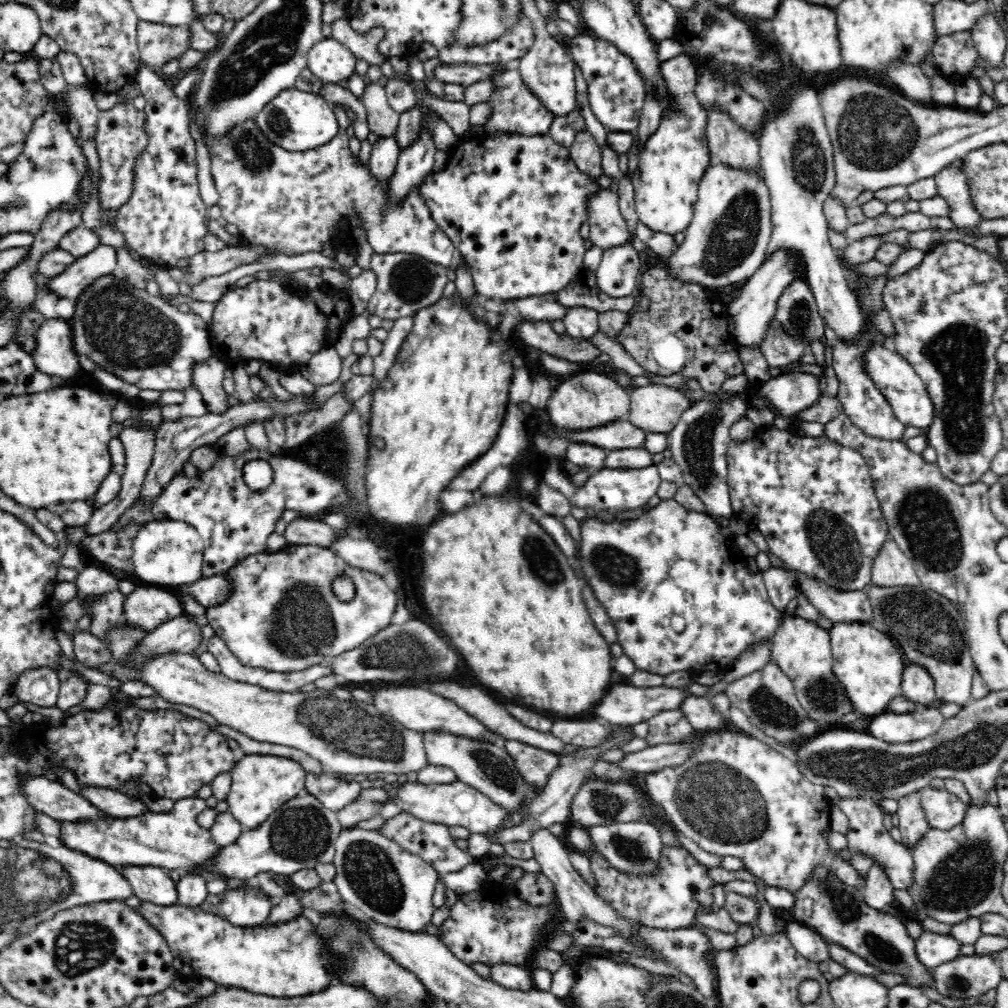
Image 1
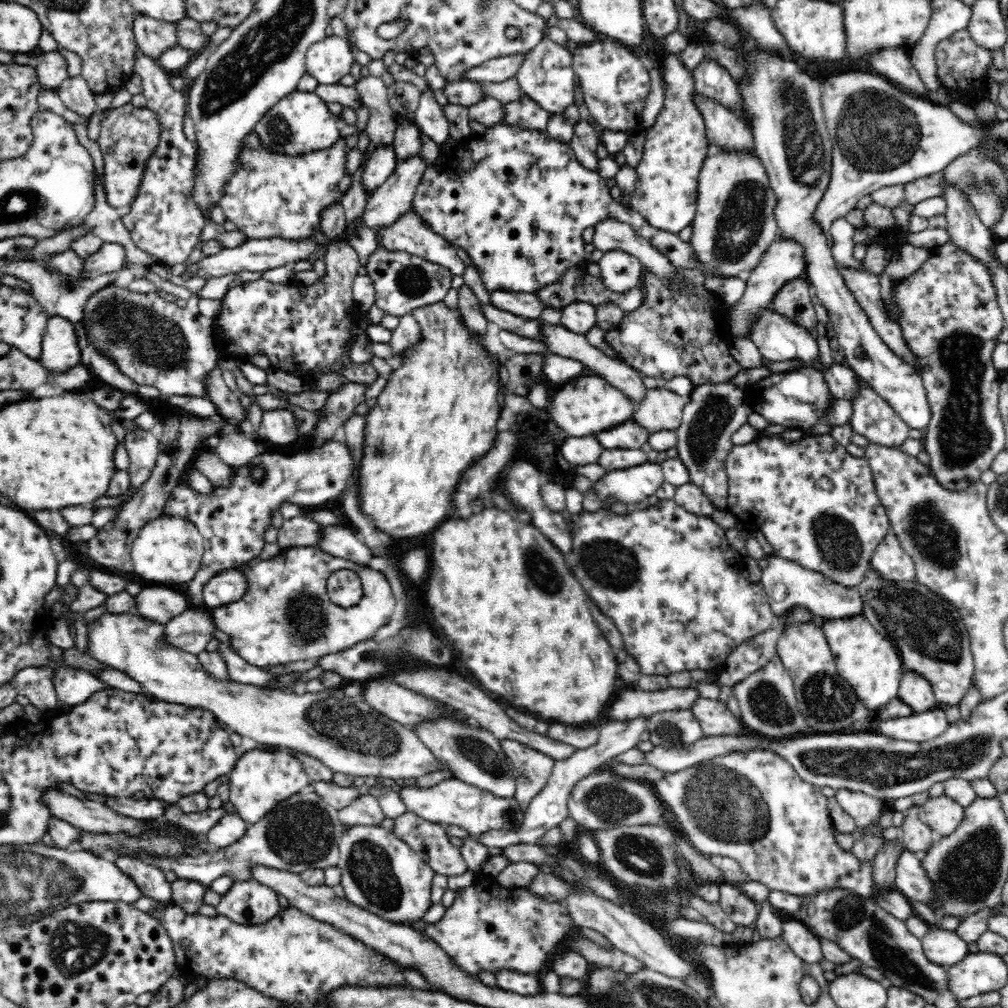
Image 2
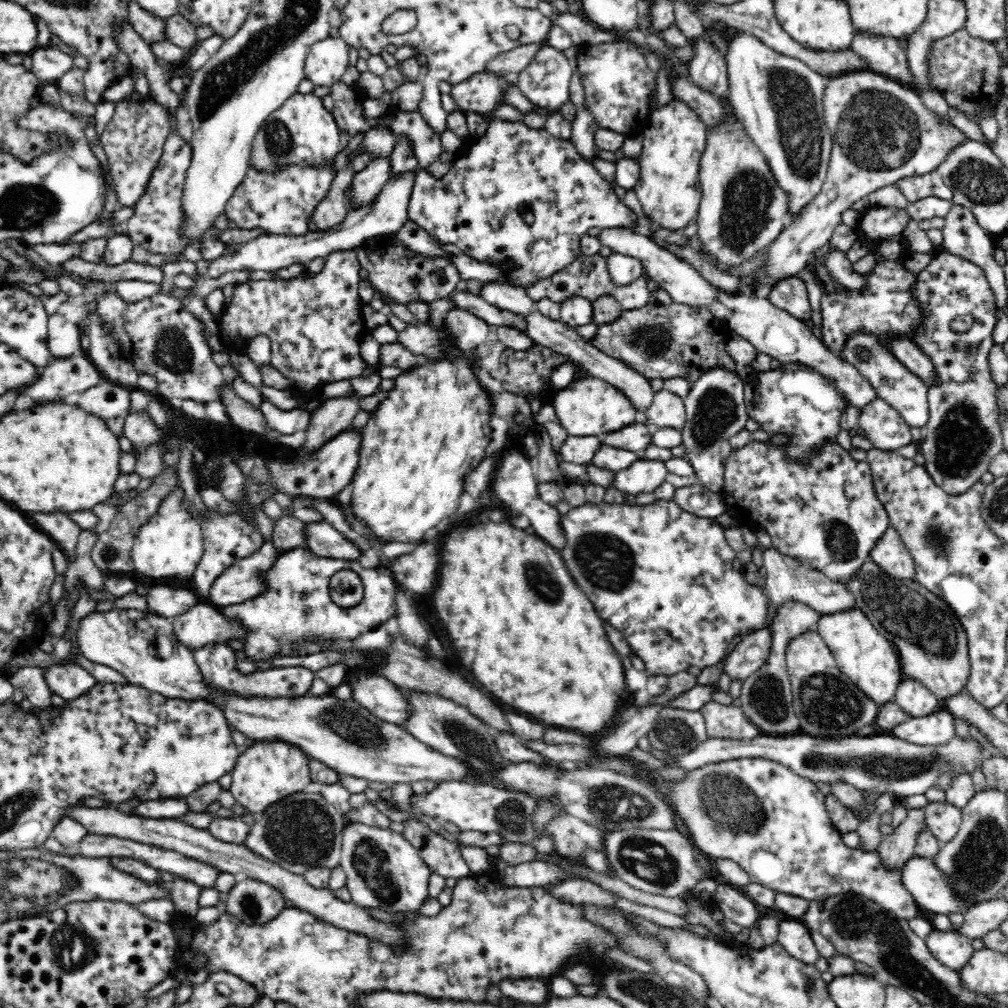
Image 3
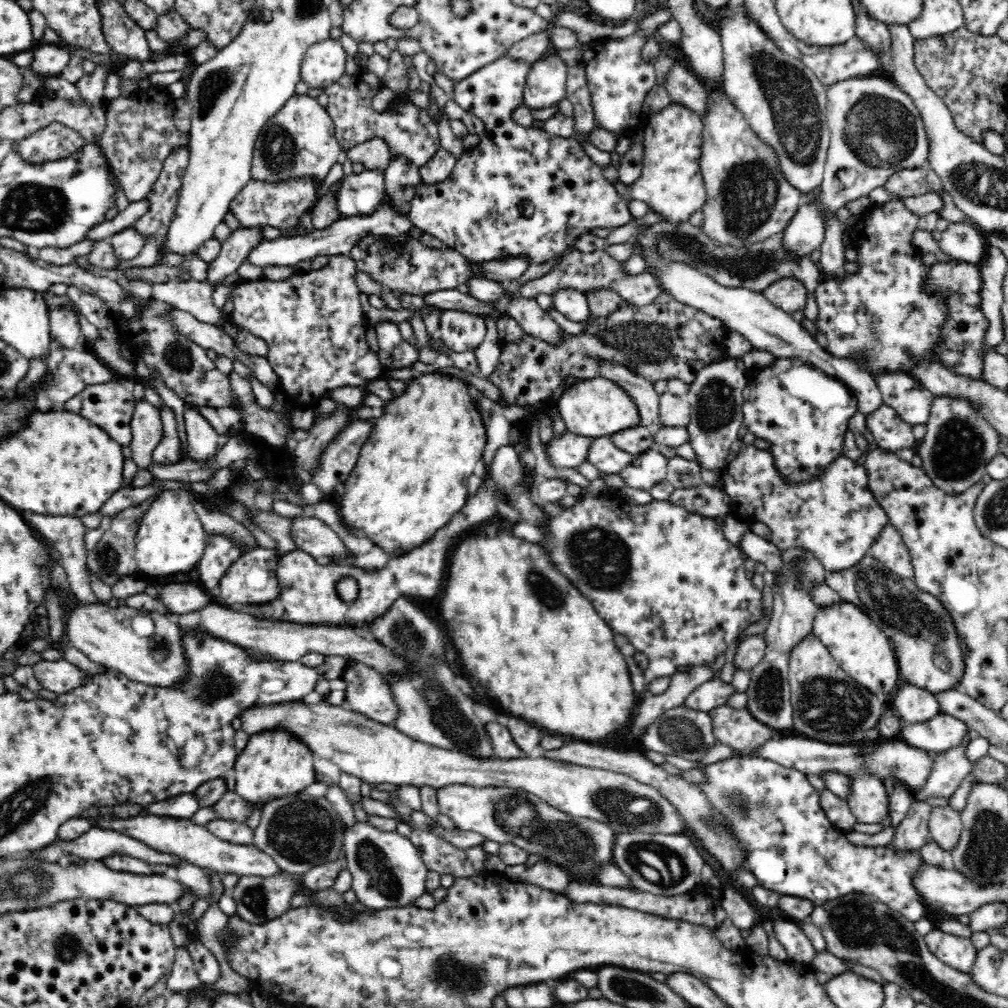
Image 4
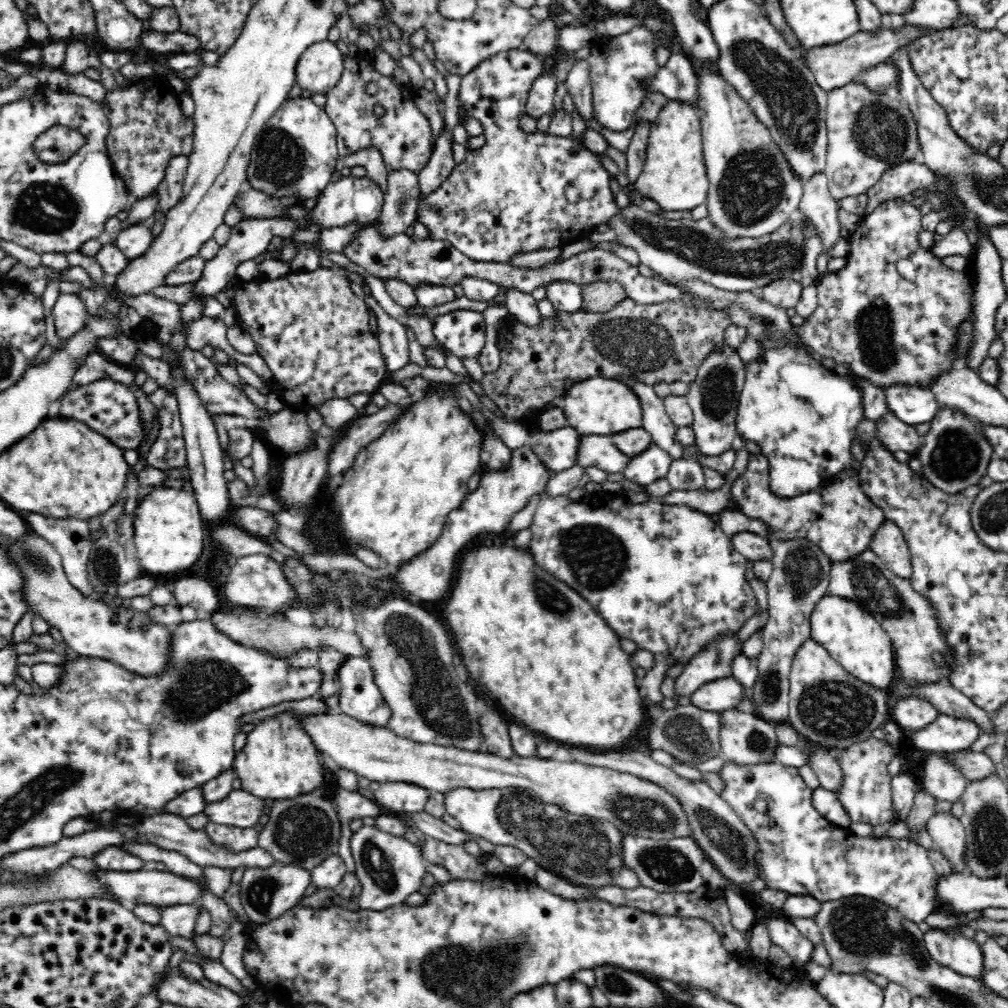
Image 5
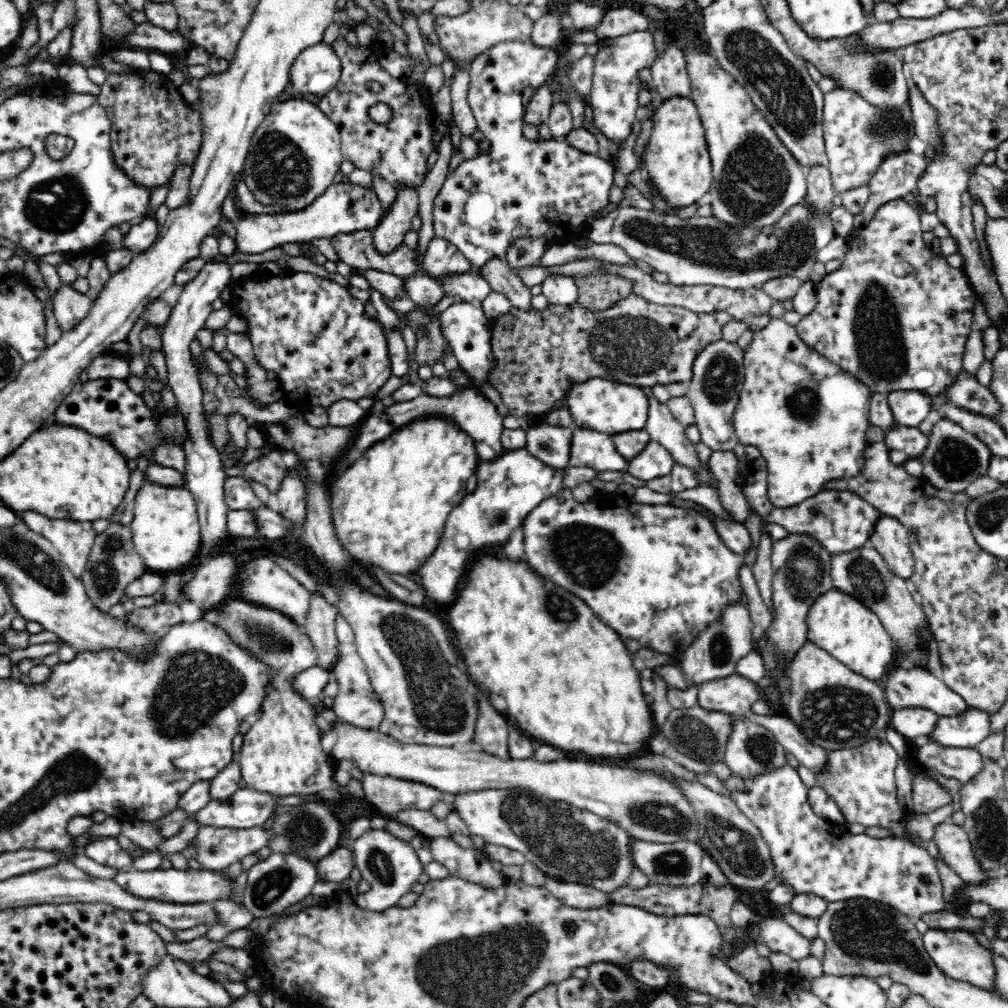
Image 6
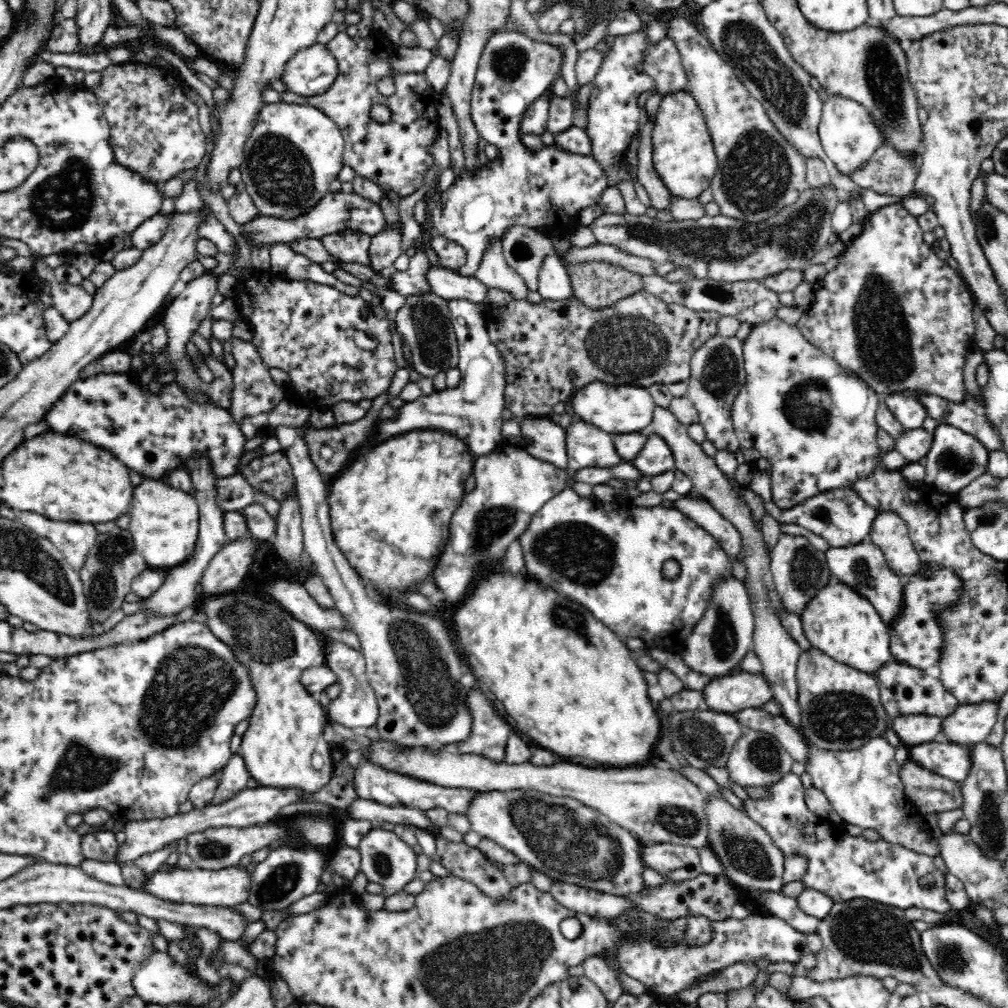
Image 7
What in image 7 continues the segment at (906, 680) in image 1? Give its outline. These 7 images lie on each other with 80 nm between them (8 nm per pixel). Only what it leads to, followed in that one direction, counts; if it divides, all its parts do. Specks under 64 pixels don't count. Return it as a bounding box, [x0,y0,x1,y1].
[889,714,943,747]

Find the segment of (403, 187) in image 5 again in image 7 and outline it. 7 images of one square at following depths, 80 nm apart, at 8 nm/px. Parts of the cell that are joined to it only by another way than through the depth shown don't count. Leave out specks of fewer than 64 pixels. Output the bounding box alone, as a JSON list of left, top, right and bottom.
[368,228,402,275]

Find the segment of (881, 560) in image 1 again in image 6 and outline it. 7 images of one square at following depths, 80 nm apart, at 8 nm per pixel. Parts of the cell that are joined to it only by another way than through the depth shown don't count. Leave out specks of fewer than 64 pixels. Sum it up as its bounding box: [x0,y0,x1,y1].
[869,515,915,578]

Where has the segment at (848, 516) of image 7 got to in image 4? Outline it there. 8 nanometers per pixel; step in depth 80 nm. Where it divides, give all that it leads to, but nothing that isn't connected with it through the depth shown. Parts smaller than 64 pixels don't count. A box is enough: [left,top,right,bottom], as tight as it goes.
[720,445,889,572]

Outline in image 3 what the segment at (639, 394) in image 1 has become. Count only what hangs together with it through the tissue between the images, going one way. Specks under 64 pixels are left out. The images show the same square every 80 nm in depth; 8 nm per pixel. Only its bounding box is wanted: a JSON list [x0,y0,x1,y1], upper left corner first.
[640,389,686,430]

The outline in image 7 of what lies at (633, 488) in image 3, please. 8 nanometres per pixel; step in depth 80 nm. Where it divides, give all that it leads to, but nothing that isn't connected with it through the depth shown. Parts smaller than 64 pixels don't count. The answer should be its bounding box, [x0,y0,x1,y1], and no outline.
[632,433,675,476]

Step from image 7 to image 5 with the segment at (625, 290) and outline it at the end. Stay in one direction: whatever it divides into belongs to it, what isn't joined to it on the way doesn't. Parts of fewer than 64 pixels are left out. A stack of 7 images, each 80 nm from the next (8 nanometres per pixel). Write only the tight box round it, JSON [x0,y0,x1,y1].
[580,280,626,312]

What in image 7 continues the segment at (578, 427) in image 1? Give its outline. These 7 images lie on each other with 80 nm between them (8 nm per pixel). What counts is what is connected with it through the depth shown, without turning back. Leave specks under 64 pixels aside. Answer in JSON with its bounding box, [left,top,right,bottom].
[569,381,657,435]

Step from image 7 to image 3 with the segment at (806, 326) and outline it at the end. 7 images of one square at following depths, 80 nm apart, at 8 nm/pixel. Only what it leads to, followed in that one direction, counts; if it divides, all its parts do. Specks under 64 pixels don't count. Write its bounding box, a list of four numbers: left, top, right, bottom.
[820,206,1004,495]

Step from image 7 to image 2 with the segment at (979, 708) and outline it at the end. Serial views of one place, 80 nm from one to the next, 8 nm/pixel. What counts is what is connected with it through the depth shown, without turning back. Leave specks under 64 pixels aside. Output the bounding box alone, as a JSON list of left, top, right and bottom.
[871,706,951,743]

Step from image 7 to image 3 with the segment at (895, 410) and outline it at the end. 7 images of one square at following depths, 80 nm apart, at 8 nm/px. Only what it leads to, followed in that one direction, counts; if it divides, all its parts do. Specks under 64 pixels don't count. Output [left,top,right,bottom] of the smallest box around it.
[839,333,929,428]

